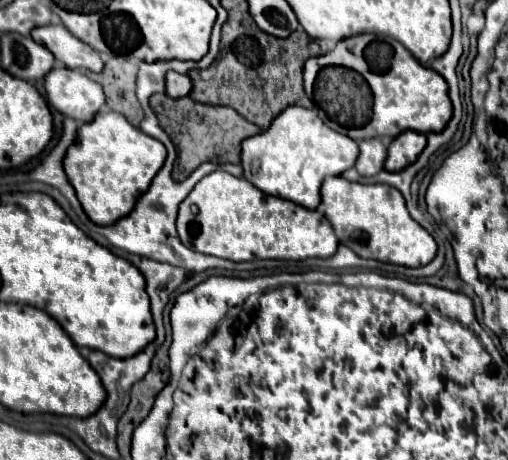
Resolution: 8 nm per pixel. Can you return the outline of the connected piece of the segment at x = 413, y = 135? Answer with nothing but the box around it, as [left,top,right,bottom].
[384,131,426,173]

